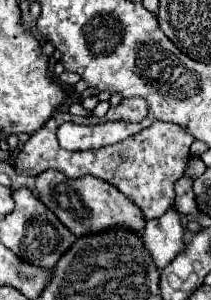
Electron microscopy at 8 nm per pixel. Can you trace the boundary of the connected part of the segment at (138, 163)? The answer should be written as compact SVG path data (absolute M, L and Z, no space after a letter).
M141 97L124 98L122 104L108 110L108 114L102 118L91 116L83 118L68 114L68 112L56 112L42 130L38 130L34 136L28 138L28 142L22 146L22 150L16 156L16 168L18 172L26 176L38 176L46 170L58 170L66 174L68 178L82 178L86 174L102 178L116 186L128 200L132 200L138 208L142 208L144 218L160 218L166 210L174 206L174 184L184 176L186 164L188 164L188 150L194 142L194 136L188 134L182 126L174 126L172 122L154 122L150 128L144 128L142 132L126 138L124 142L104 146L98 150L86 150L86 152L68 152L58 146L56 130L65 122L83 123L95 125L108 121L135 123L143 120L149 110L147 102Z

